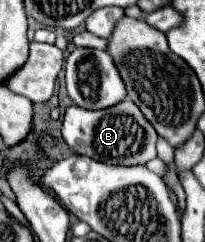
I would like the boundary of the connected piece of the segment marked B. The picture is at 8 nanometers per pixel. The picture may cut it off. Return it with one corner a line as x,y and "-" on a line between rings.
122,101
104,111
88,111
82,107
68,107
62,123
62,139
76,155
86,155
108,165
146,165
156,157
158,133
146,121
142,111
130,101

